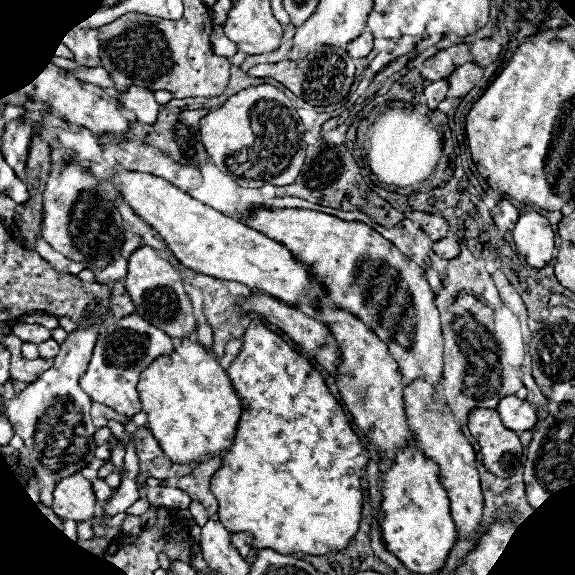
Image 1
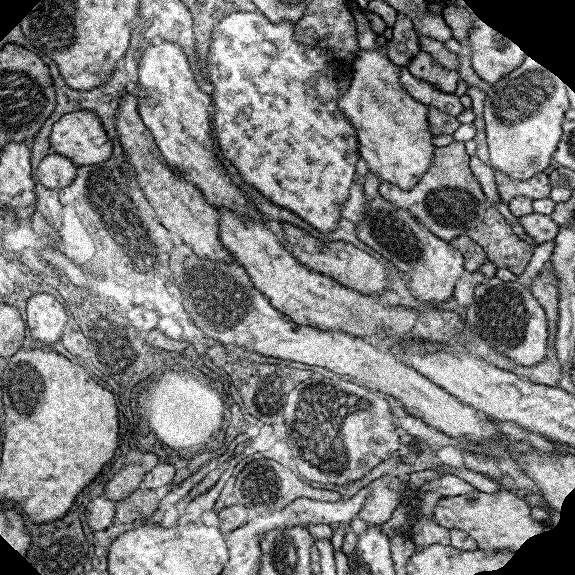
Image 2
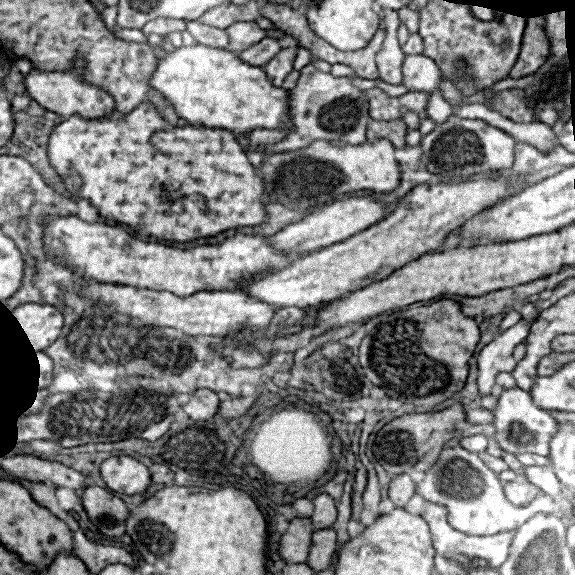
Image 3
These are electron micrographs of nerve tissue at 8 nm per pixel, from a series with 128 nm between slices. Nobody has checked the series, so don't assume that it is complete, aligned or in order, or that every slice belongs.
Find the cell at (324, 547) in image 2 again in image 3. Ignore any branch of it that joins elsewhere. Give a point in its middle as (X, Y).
(477, 444)

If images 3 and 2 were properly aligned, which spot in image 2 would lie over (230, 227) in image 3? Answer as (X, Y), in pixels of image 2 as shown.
(289, 204)

